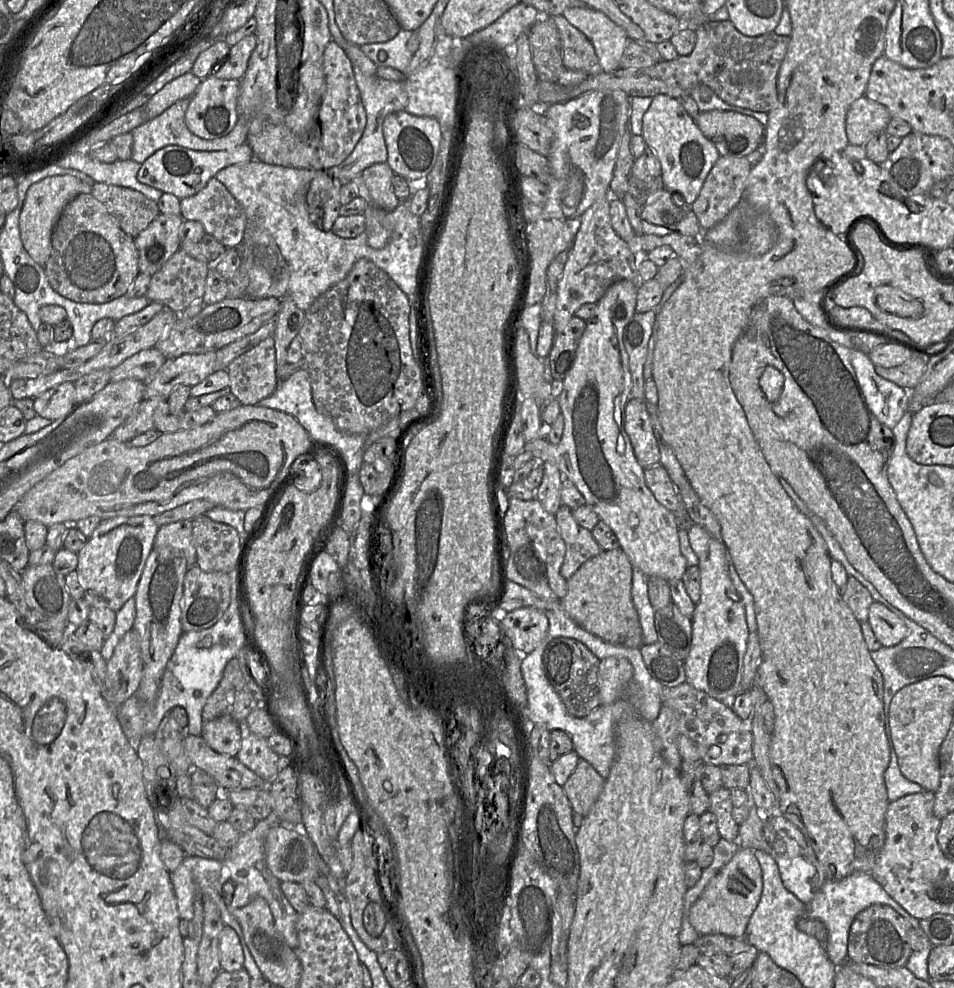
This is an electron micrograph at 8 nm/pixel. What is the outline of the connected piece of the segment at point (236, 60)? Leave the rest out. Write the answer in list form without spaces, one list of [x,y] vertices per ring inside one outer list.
[[[251,34],[231,46],[228,56],[214,66],[213,73],[210,76],[223,80],[241,80],[246,72],[248,60],[256,46],[256,42],[256,35]]]

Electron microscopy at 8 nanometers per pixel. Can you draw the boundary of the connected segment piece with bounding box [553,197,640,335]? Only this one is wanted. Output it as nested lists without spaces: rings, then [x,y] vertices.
[[[607,197],[597,200],[581,216],[580,228],[570,249],[569,257],[563,269],[563,276],[558,286],[556,310],[553,328],[560,333],[567,326],[575,312],[586,303],[597,303],[608,288],[619,280],[638,282],[638,263],[640,255],[634,253],[628,243],[621,239],[614,231],[610,218],[610,201]]]

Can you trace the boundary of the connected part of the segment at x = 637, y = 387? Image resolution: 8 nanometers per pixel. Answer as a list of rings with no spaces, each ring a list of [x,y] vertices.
[[[654,310],[635,313],[623,333],[623,342],[629,358],[632,381],[630,397],[642,402],[646,402],[643,367],[655,320],[656,311]]]

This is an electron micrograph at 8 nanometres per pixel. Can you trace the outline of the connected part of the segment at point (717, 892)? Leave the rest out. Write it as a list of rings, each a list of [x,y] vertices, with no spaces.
[[[739,847],[732,859],[710,880],[693,903],[689,910],[689,922],[701,936],[720,934],[731,938],[744,938],[762,889],[762,870],[754,851]]]

